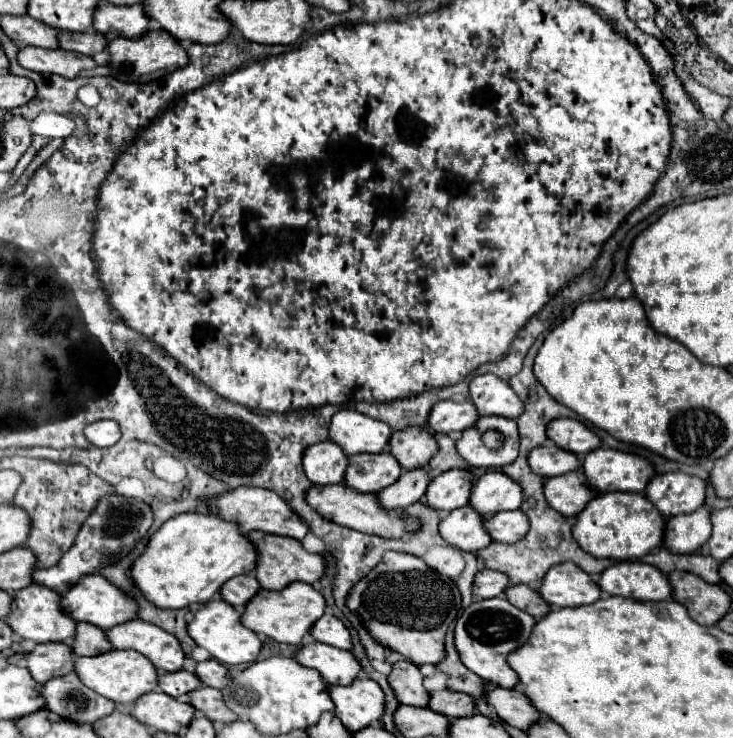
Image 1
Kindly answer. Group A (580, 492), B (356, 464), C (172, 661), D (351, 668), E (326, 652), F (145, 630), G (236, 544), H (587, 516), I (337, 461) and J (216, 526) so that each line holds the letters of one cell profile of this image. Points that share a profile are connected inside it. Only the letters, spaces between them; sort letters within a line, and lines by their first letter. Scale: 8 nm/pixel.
A
B
C F
D E
G J
H
I

